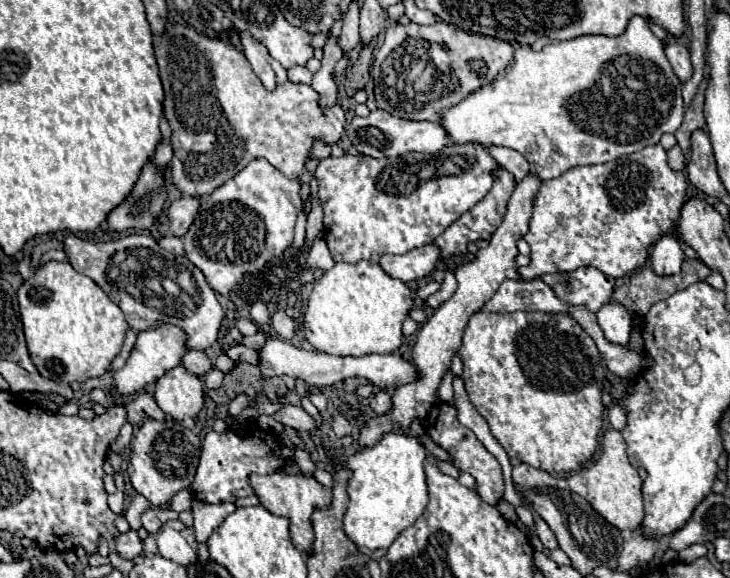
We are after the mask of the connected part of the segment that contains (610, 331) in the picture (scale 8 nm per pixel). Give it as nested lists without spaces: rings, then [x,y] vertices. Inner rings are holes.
[[[608,301],[606,305],[602,305],[596,317],[610,343],[616,343],[616,345],[628,343],[630,331],[632,331],[632,317],[630,317],[630,311],[622,303]]]

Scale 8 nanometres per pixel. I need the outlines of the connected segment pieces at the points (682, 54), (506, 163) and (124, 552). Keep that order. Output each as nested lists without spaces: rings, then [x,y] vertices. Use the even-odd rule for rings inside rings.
[[[666,45],[666,57],[676,73],[676,77],[686,83],[692,77],[692,63],[690,63],[690,53],[684,45]]]
[[[490,147],[490,155],[504,167],[508,169],[516,181],[520,181],[524,175],[528,175],[528,161],[518,153],[518,151],[512,151],[512,149],[506,149],[506,147]]]
[[[130,529],[126,533],[120,533],[116,537],[116,551],[120,557],[134,561],[142,553],[142,539],[138,537],[138,531]]]

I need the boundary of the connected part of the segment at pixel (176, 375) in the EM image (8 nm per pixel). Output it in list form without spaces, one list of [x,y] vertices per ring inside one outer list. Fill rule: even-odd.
[[[178,365],[156,381],[154,399],[168,417],[182,421],[184,417],[196,417],[200,413],[204,405],[204,387],[198,377]]]

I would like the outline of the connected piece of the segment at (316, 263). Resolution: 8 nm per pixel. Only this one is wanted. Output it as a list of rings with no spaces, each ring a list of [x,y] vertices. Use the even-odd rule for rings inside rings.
[[[318,237],[314,241],[314,249],[308,253],[308,261],[306,265],[312,269],[312,271],[328,271],[334,267],[334,261],[330,257],[330,251],[326,247],[326,239],[324,237]]]

